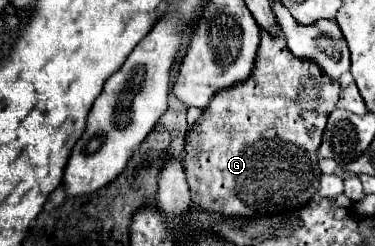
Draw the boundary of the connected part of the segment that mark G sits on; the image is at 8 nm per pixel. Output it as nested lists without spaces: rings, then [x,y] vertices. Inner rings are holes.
[[[262,30],[254,74],[246,78],[246,82],[238,82],[238,86],[214,94],[210,106],[204,108],[194,130],[186,136],[184,164],[194,204],[220,216],[260,216],[274,210],[288,210],[286,204],[306,204],[316,196],[320,184],[316,150],[328,114],[336,108],[340,94],[340,84],[322,76],[322,70],[318,72],[318,68],[318,64],[306,62],[306,58],[294,58],[294,54],[286,50],[282,36],[270,36]],[[310,82],[318,82],[318,92],[306,94]]]

